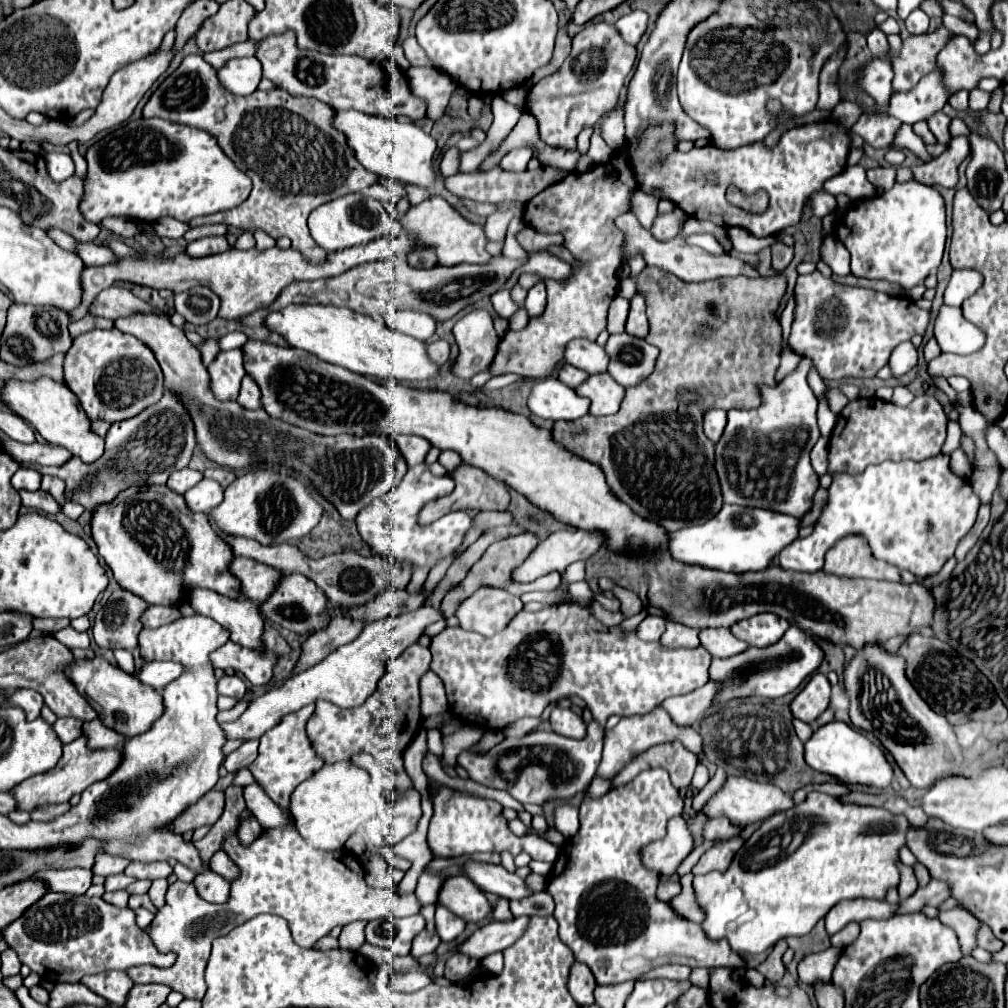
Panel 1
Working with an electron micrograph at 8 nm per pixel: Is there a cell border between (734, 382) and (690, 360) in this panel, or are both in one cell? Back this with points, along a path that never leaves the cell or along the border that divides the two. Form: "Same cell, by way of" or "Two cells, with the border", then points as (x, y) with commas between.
Same cell, by way of (714, 368)

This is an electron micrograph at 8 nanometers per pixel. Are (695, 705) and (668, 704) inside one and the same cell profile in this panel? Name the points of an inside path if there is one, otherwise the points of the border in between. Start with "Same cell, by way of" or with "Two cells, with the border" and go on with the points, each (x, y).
Same cell, by way of (684, 713)

